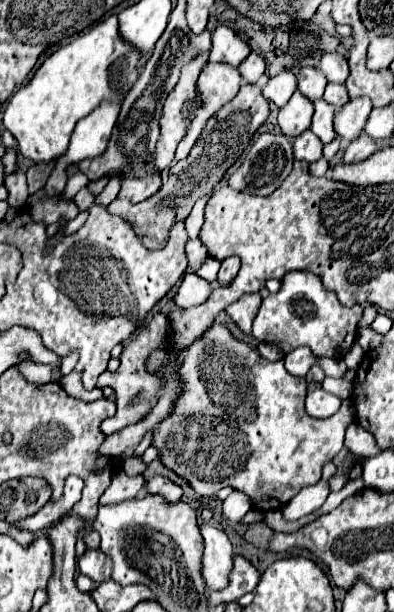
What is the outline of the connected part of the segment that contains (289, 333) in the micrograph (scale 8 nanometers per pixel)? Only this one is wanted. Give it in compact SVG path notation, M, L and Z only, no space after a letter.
M288 272L276 294L262 300L258 316L252 324L252 336L258 342L274 342L284 352L298 346L308 346L316 356L344 358L356 340L356 324L362 318L362 308L346 308L338 302L336 294L326 290L320 278L312 272Z

